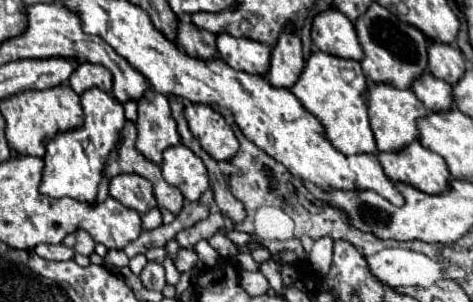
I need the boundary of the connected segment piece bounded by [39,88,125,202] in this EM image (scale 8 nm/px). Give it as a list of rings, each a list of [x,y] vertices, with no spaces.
[[[99,88],[85,90],[81,94],[81,106],[85,114],[83,124],[79,128],[59,132],[47,144],[47,154],[43,158],[45,170],[43,170],[39,192],[47,194],[49,198],[69,196],[81,202],[93,202],[97,196],[101,172],[105,168],[105,156],[109,154],[109,148],[117,144],[117,132],[121,132],[125,124],[121,102],[117,102],[107,92],[101,92]]]

